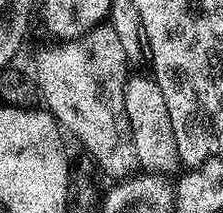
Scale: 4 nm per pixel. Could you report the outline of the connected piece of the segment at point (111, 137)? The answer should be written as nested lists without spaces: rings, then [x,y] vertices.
[[[101,23],[85,37],[64,41],[55,47],[41,57],[34,72],[38,93],[45,101],[47,112],[59,121],[61,130],[72,132],[84,144],[85,151],[104,168],[106,176],[111,179],[129,176],[138,162],[130,123],[126,119],[126,56],[118,36],[110,24]]]

